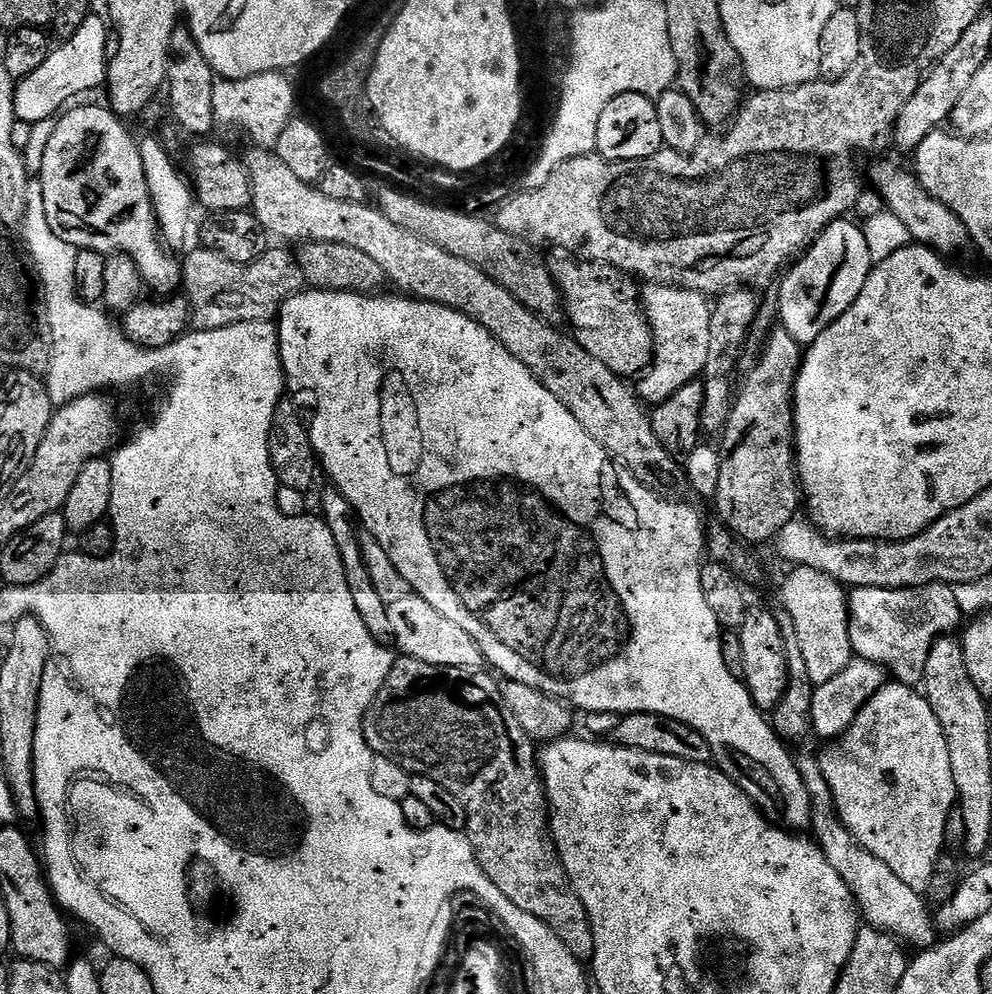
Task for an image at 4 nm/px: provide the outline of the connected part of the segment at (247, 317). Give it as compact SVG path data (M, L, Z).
M205 247L199 249L200 256L194 257L193 260L185 259L182 264L184 270L182 292L192 303L192 324L200 330L214 330L242 322L275 321L279 317L280 308L287 302L288 297L295 296L305 283L297 257L293 253L291 256L284 248L287 247L269 247L268 251L263 252L257 260L249 264L227 260L225 256L217 256Z

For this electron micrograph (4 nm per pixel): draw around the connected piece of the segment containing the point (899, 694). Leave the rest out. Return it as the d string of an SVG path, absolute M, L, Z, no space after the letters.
M885 683L883 688L880 688L864 703L860 713L852 719L852 723L829 744L832 745L824 753L819 753L818 759L822 774L834 794L840 821L848 827L850 834L854 834L854 838L858 838L858 842L863 848L870 850L870 854L874 854L874 858L886 862L886 866L890 866L890 870L894 870L894 874L898 874L898 878L902 878L902 882L906 882L906 886L910 886L918 893L923 893L934 874L934 866L938 862L938 858L945 851L946 818L958 804L954 788L954 770L950 770L950 746L946 746L946 734L942 734L942 726L930 706L927 696L921 694L915 687L906 684Z

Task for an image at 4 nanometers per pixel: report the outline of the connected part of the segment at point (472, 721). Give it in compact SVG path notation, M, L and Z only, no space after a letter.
M401 655L394 662L382 690L378 690L374 702L366 710L364 715L364 737L370 746L370 750L375 755L385 756L394 762L398 762L398 766L402 766L413 776L434 778L434 782L438 782L438 786L446 786L446 790L450 790L450 794L454 794L454 798L458 798L458 802L462 802L462 806L466 810L464 832L468 841L472 844L478 866L484 871L486 878L490 878L490 882L494 882L494 886L498 886L498 890L502 890L502 894L506 894L506 898L510 898L510 902L514 902L514 906L518 906L518 910L526 910L530 914L534 914L534 918L546 922L546 926L550 926L550 930L554 930L554 934L558 934L561 942L578 959L582 962L591 961L594 954L594 934L590 926L590 918L586 914L586 906L582 906L578 894L572 889L572 883L569 882L566 870L560 861L556 843L552 840L548 814L548 796L544 793L544 777L540 774L537 745L526 734L526 730L522 730L522 726L518 726L518 718L514 718L514 714L510 714L510 710L504 705L497 677L495 675L492 675L493 677L487 676L486 673L487 671L474 668L434 666L430 662L422 662L413 656Z

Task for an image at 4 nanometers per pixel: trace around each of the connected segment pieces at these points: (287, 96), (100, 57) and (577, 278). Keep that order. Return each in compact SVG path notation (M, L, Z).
M266 72L238 80L217 77L214 82L214 112L217 123L244 130L255 147L275 147L283 128L296 112L294 88L286 77L284 72Z
M88 16L73 36L67 37L61 43L64 44L61 48L53 47L49 51L46 62L42 62L42 66L38 66L34 74L17 83L14 98L17 120L25 120L32 125L55 117L65 107L63 104L67 100L72 100L83 92L92 92L99 84L101 87L105 83L110 63L110 28L98 16Z
M560 258L555 265L551 265L553 279L560 288L562 312L573 324L576 341L586 350L586 354L594 354L602 366L606 366L616 376L621 378L639 377L652 362L652 327L644 316L644 306L638 284L628 273L609 264L595 264L593 260L581 260L579 258Z

